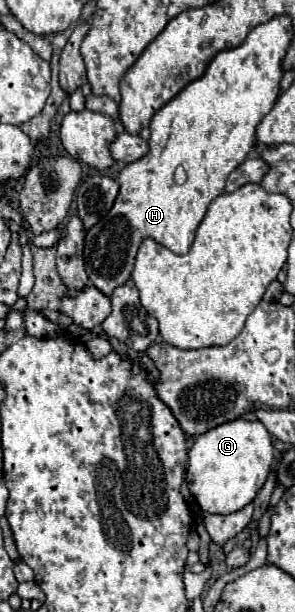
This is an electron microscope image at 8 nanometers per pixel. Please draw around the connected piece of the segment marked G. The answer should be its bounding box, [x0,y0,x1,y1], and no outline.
[189,417,275,513]

